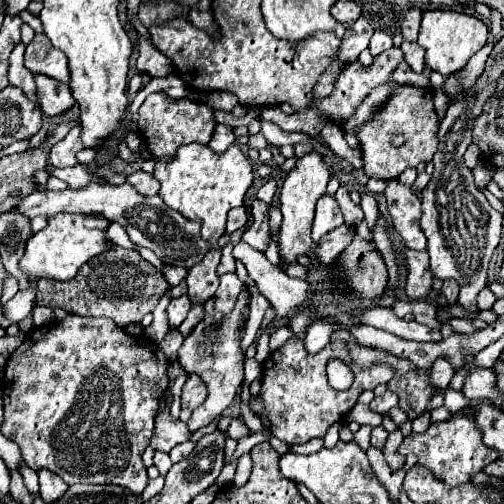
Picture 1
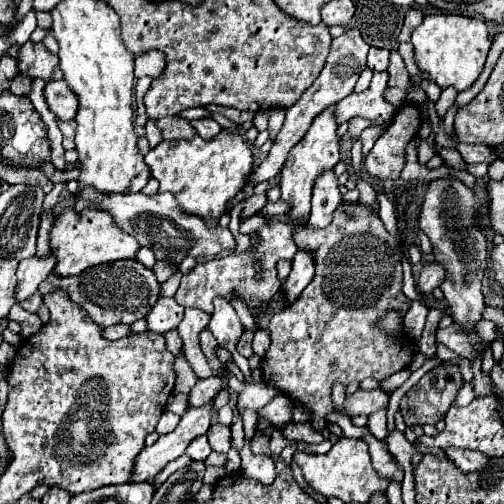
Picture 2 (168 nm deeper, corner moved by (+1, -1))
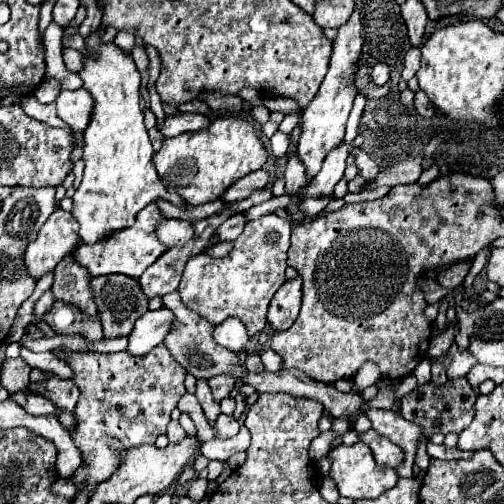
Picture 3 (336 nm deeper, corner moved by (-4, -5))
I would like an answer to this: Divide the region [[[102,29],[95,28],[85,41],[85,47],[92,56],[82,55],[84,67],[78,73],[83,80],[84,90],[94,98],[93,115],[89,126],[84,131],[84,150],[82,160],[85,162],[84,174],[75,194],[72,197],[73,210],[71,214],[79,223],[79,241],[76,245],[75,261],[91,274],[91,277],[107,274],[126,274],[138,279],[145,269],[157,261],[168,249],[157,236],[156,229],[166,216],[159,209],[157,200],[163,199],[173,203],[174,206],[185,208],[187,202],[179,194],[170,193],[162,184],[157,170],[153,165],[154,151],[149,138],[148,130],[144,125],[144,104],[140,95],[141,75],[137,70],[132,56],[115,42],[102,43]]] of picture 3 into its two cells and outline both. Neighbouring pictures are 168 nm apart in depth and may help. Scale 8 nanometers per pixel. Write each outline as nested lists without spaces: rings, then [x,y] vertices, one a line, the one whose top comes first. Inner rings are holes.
[[[95,28],[85,41],[92,56],[82,55],[84,67],[78,73],[84,90],[94,98],[93,115],[84,131],[84,174],[72,197],[71,214],[79,223],[79,241],[101,242],[119,230],[133,226],[137,214],[145,206],[163,199],[185,208],[187,202],[179,194],[170,193],[162,184],[153,165],[154,151],[144,125],[144,104],[140,95],[141,75],[132,56],[115,42],[102,43],[102,29]]]
[[[151,203],[138,212],[135,223],[130,228],[119,230],[116,234],[112,234],[112,236],[108,236],[95,244],[78,243],[74,249],[74,259],[85,267],[91,277],[107,274],[126,274],[131,278],[138,279],[145,269],[156,262],[157,258],[160,258],[168,249],[167,246],[161,243],[156,233],[158,224],[164,219],[166,219],[166,216],[162,214],[158,204]]]

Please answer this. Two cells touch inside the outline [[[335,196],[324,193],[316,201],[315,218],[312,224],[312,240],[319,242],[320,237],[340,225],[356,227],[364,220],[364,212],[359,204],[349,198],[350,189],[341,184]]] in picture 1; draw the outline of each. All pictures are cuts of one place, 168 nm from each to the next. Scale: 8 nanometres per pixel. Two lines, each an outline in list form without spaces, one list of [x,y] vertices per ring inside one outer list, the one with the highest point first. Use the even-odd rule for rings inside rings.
[[[341,184],[336,192],[335,199],[337,199],[341,212],[344,215],[344,224],[355,228],[364,220],[364,212],[359,204],[353,202],[352,199],[349,198],[350,189],[348,189],[347,186]]]
[[[324,193],[316,201],[315,218],[312,224],[312,240],[319,242],[320,237],[344,224],[344,215],[335,196]]]

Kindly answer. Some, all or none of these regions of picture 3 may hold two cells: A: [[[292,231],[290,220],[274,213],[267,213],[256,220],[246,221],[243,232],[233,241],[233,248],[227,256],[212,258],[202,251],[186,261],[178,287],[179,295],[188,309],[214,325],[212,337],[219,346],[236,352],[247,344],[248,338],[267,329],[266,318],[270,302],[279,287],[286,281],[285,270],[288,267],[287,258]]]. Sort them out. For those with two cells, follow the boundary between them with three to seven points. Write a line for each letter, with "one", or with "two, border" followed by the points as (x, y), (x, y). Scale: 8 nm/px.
A: two, border (214, 325), (221, 323), (229, 316), (236, 317), (244, 325), (248, 337)

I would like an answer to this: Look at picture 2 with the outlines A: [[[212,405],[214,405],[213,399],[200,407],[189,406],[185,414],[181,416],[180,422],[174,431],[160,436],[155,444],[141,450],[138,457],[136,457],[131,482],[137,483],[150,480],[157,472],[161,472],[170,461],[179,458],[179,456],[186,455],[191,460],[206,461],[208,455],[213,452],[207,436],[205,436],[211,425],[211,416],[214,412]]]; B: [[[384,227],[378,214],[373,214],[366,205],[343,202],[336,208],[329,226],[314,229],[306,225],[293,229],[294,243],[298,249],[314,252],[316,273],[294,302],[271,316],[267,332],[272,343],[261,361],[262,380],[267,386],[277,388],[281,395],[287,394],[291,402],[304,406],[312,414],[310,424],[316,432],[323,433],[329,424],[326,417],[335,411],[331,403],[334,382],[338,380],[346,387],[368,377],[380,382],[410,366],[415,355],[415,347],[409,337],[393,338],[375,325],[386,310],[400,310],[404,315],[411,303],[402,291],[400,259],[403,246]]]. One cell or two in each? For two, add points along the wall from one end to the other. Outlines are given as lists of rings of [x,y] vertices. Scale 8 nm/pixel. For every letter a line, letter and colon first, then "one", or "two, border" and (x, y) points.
A: two, border (204, 435), (198, 435), (185, 448), (185, 454)
B: one

